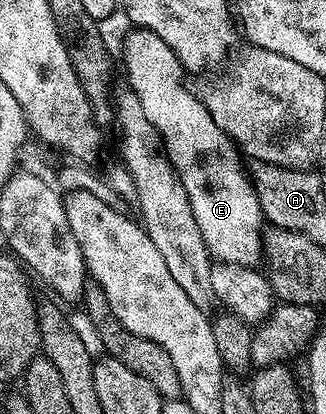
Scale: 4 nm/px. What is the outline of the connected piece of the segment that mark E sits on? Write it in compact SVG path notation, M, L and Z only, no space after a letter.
M135 27L130 31L132 33L123 41L123 65L127 68L130 90L141 99L141 107L145 107L149 123L153 123L153 127L159 132L159 140L171 160L171 166L179 172L185 195L189 197L189 207L193 207L193 219L197 219L197 227L201 231L201 239L208 253L216 262L258 266L263 256L265 218L245 165L243 169L244 158L240 150L235 142L221 131L221 127L213 123L213 115L209 115L202 100L187 90L187 85L183 82L185 70L169 43L165 43L165 39L161 39L149 29Z

